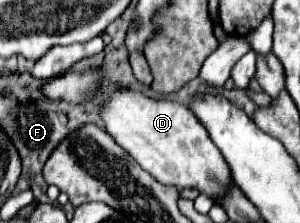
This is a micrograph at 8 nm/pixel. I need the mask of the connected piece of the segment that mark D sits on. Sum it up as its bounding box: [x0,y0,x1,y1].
[103,90,235,204]

